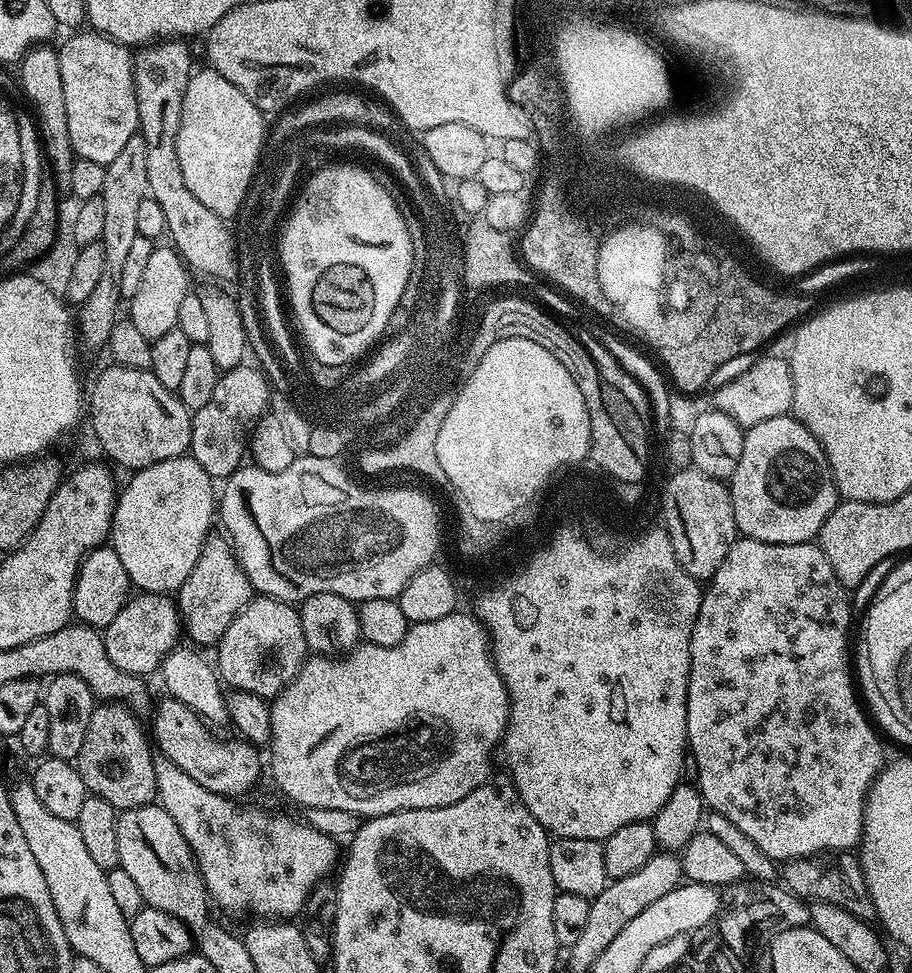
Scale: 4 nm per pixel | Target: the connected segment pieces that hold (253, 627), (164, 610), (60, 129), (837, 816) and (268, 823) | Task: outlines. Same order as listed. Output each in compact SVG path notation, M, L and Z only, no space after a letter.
M272 596L253 597L227 627L216 646L216 669L225 685L235 691L275 698L291 684L309 659L308 643L302 634L299 611Z
M136 594L124 605L123 610L118 614L118 618L114 618L114 622L110 622L110 626L103 629L102 635L106 646L106 654L110 658L110 662L114 662L114 666L118 666L118 670L122 670L131 676L148 678L151 672L153 675L159 669L168 653L181 643L180 609L167 595Z
M35 46L28 49L18 61L18 81L23 99L32 103L35 123L38 125L38 135L42 145L43 155L48 155L52 163L51 175L54 177L57 189L61 193L70 193L70 174L74 153L70 142L70 130L66 126L66 94L62 94L62 70L60 69L60 54L55 47Z
M740 538L726 554L722 566L718 566L712 579L707 581L700 597L700 609L690 638L692 669L688 675L687 742L691 759L692 756L696 759L696 772L700 775L698 787L705 805L726 814L726 818L730 818L730 822L734 822L734 826L738 826L738 830L742 830L742 834L746 834L746 838L750 838L750 842L754 842L754 846L773 862L803 860L817 854L844 854L855 849L864 834L864 802L868 799L868 790L886 763L884 748L876 737L877 729L870 723L854 687L850 640L848 644L848 623L852 620L848 596L819 543L771 544Z
M157 755L155 761L156 800L170 814L173 825L181 828L182 834L189 840L196 867L204 876L209 897L229 913L253 912L256 918L292 918L295 912L296 915L303 913L306 898L329 875L328 871L337 867L337 841L314 830L303 819L279 816L264 808L243 808L240 802L206 790L206 786L198 786L190 774L174 766L174 762L162 755Z

